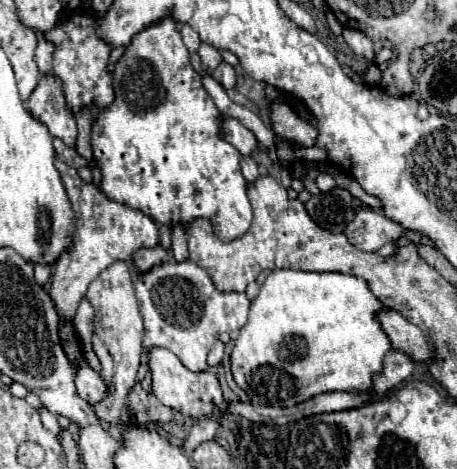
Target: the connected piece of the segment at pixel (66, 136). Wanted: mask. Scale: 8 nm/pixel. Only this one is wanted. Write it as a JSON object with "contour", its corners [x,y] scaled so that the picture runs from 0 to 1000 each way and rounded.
{"contour":[[[103,160],[85,168],[72,203],[59,211],[59,232],[90,262],[103,267],[116,292],[129,292],[142,309],[160,313],[168,292],[164,249],[142,224],[142,207],[133,194],[133,177],[120,160]]]}

